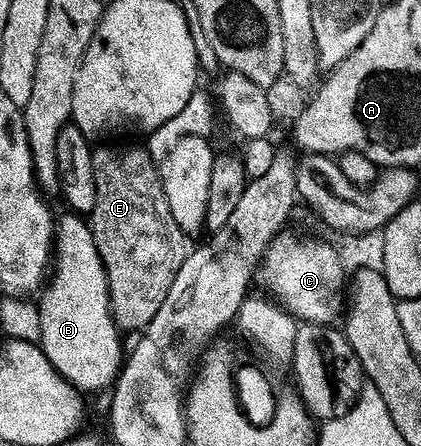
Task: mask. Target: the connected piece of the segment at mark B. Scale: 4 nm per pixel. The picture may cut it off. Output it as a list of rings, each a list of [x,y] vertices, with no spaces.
[[[81,214],[58,215],[54,224],[54,250],[52,252],[52,274],[37,300],[40,315],[40,346],[48,361],[71,384],[82,393],[109,388],[118,378],[124,362],[124,347],[120,328],[114,323],[110,311],[110,290],[96,241],[90,232],[89,222]]]

